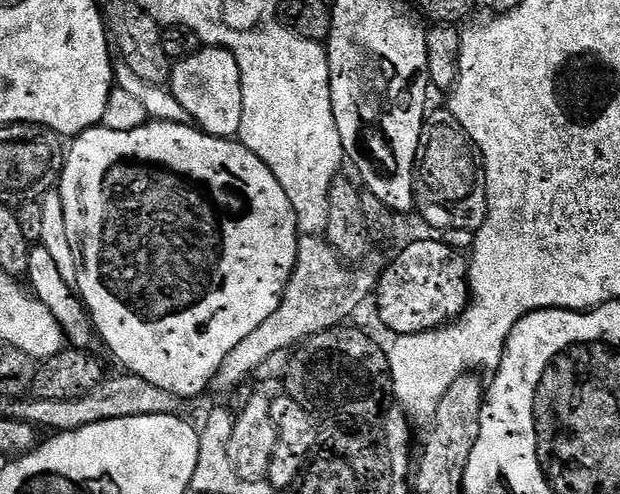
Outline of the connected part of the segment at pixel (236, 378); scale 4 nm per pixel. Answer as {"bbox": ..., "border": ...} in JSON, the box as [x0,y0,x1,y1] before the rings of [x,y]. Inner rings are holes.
{"bbox":[213,235,379,394],"border":[[[303,235],[298,242],[296,266],[290,275],[286,293],[280,306],[268,322],[263,322],[232,350],[224,360],[224,366],[214,375],[213,391],[229,394],[234,388],[249,381],[258,367],[267,362],[272,354],[293,349],[316,335],[327,332],[329,328],[345,325],[351,319],[352,310],[356,310],[364,298],[375,295],[379,273],[366,266],[354,266],[349,272],[342,257],[334,253],[334,248],[321,235]]]}

